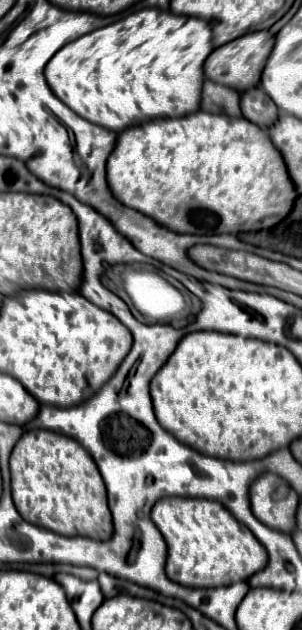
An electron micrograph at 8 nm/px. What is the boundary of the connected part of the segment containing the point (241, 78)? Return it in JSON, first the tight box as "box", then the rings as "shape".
{"box":[204,31,272,91],"shape":[[[254,31],[246,33],[238,39],[232,39],[220,47],[216,47],[204,61],[204,75],[210,81],[232,87],[236,91],[244,91],[258,85],[260,65],[264,65],[264,57],[268,57],[268,49],[272,49],[272,33],[270,31]]]}

